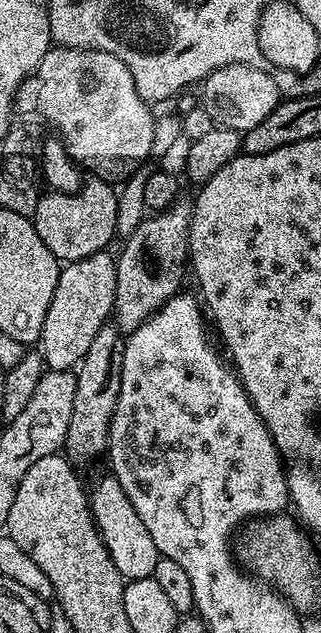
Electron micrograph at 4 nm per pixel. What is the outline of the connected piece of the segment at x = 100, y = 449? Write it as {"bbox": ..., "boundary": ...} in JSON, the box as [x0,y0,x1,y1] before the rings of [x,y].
{"bbox":[63,325,124,460],"boundary":[[[105,325],[98,329],[98,337],[94,337],[90,349],[86,349],[86,357],[80,360],[75,372],[74,413],[70,413],[70,429],[63,446],[69,460],[96,459],[99,455],[101,458],[107,452],[110,421],[114,417],[114,405],[118,405],[123,356],[124,339],[120,328]]]}

